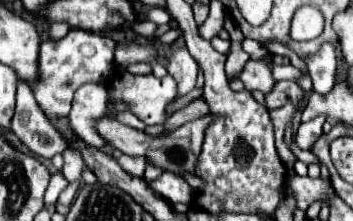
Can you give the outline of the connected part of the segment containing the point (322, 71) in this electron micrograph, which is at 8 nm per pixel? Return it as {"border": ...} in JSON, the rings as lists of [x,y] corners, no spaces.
{"border":[[[324,43],[318,53],[304,57],[304,63],[308,67],[308,73],[314,81],[314,91],[328,93],[334,87],[334,75],[336,75],[336,49],[332,43]]]}

